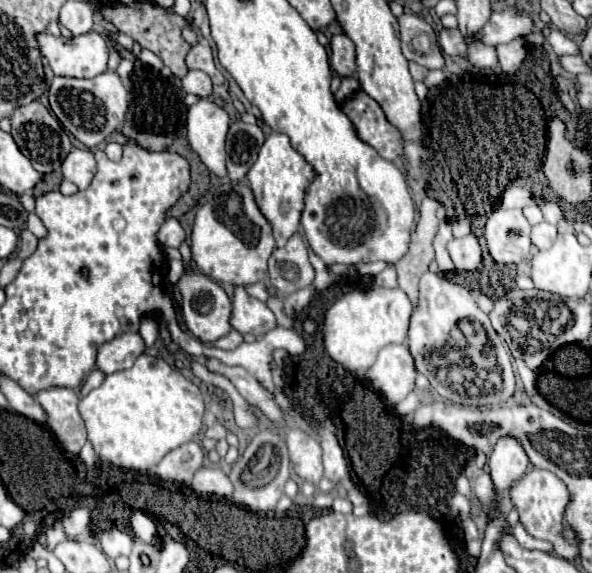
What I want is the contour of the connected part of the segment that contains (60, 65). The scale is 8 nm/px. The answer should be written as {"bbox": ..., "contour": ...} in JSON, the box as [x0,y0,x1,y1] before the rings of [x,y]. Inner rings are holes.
{"bbox":[37,31,109,77],"contour":[[[49,31],[37,33],[41,55],[49,61],[55,75],[67,77],[95,77],[107,71],[109,47],[103,35],[99,35],[99,47],[79,47],[75,37],[55,37]]]}

